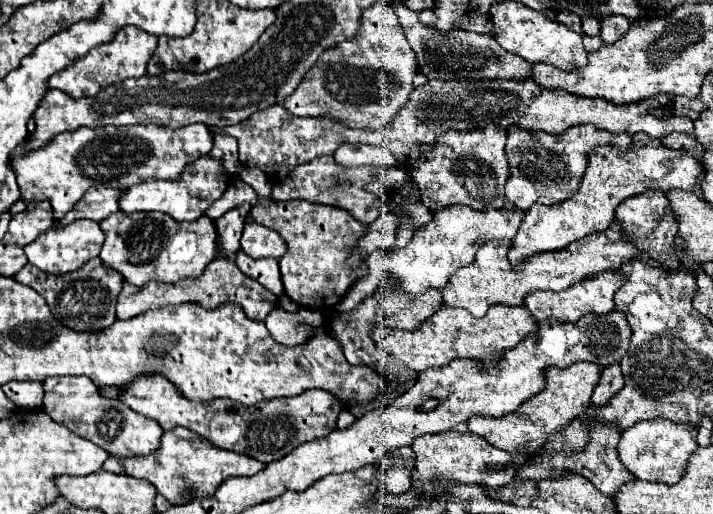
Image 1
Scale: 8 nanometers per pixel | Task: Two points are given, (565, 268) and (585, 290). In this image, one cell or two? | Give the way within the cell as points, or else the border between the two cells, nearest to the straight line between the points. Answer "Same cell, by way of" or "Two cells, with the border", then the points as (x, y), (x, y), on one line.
Two cells, with the border (523, 306), (524, 299), (528, 296), (528, 293), (536, 292), (537, 290), (560, 292), (583, 281), (587, 276), (593, 276), (601, 272), (619, 272)

